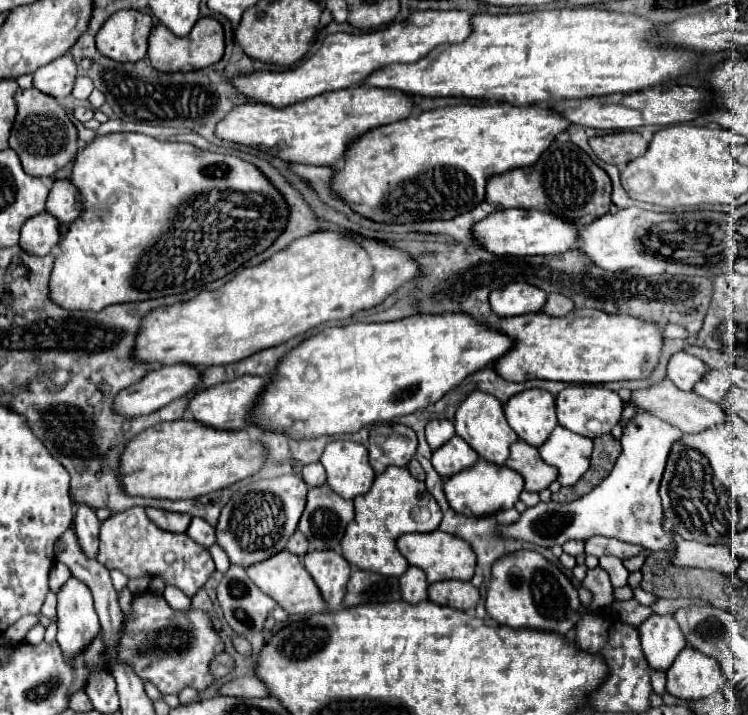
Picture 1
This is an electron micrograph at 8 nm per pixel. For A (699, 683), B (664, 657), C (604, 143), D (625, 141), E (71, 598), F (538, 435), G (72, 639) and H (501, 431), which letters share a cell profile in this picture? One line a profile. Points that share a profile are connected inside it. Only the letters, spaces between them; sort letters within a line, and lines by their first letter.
A
B
C D
E G
F
H

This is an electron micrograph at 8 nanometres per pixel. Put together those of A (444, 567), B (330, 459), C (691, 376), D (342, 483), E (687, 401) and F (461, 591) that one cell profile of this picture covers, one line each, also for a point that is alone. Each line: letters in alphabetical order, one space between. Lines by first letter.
A
B D
C
E
F

